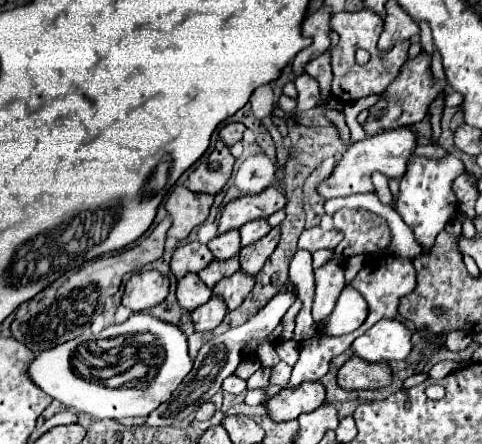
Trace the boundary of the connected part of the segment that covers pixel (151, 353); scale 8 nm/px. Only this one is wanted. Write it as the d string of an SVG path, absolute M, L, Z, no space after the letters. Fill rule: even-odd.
M132 313L124 323L110 325L98 335L84 333L78 339L72 339L68 343L62 343L60 347L52 347L48 351L42 351L32 365L28 367L28 375L32 375L32 381L40 385L44 393L48 393L52 399L64 403L68 409L74 409L78 413L86 413L94 419L132 419L132 417L148 417L160 403L168 401L172 391L182 383L182 379L190 373L192 359L188 357L188 343L186 335L170 323L164 323L156 317L150 317L146 313ZM142 365L144 373L142 377L136 375L134 379L128 379L120 387L106 387L104 381L112 375L122 375L124 371L130 371L134 367Z

